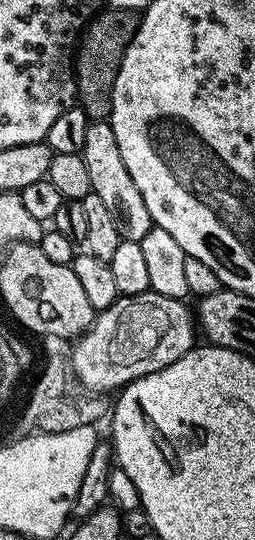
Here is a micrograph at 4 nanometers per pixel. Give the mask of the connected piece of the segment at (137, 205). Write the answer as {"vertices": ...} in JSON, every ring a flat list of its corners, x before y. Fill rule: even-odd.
{"vertices":[[107,120,90,121,87,128,87,140,83,140,80,156,87,164,87,172,91,176,91,188,95,196,100,196,115,216,115,224,119,228,122,239,126,242,139,242,147,232,151,232,153,221,151,212,147,212,147,203,143,200,139,188,135,188,135,180,131,180,131,172,127,172,127,164,123,164,123,156,119,156,119,143,115,141,113,125]]}

